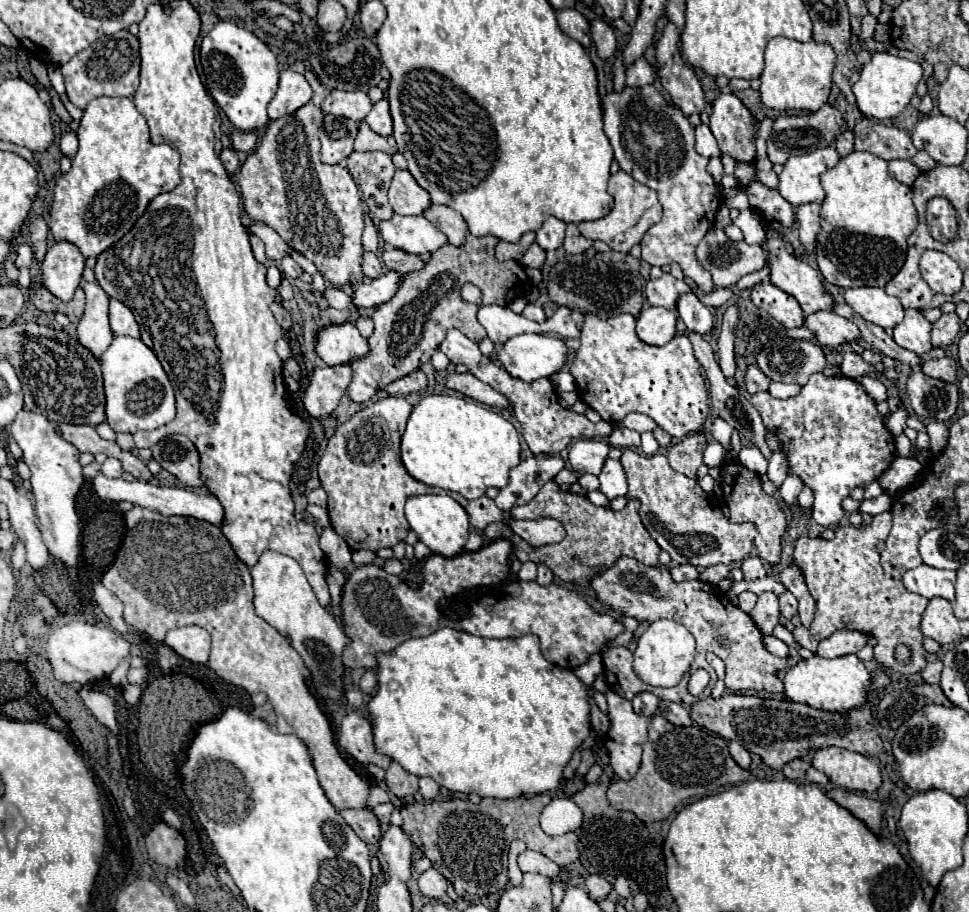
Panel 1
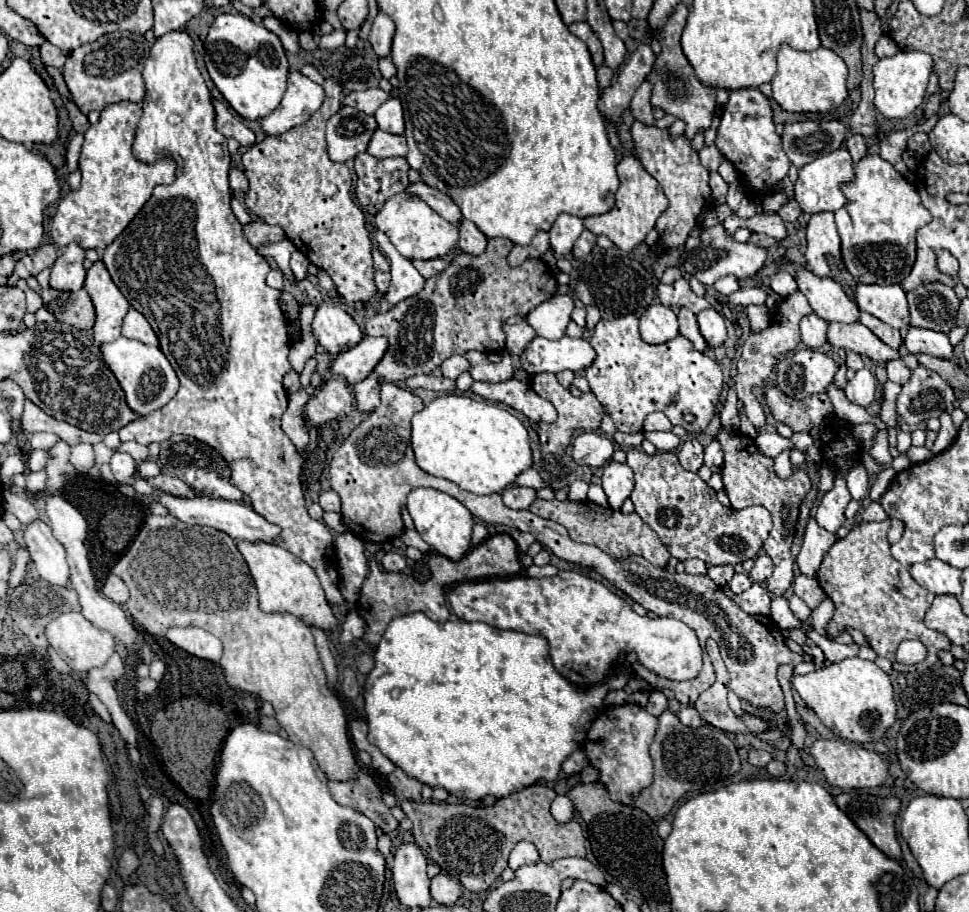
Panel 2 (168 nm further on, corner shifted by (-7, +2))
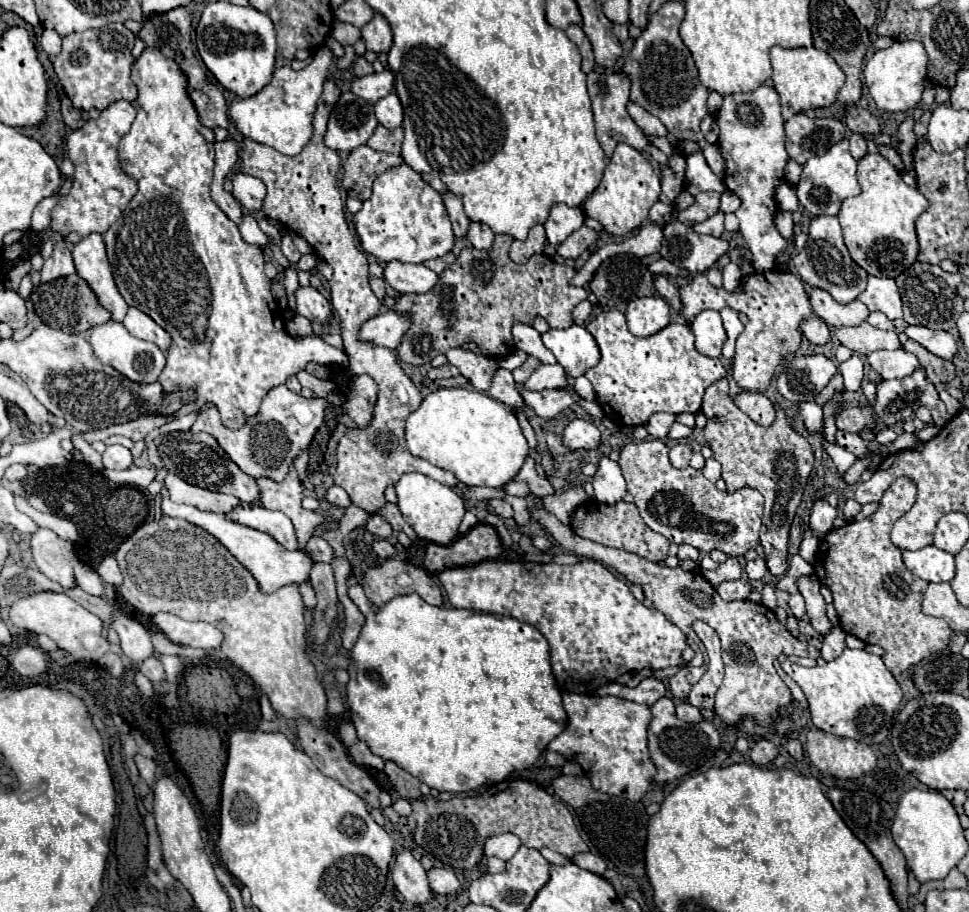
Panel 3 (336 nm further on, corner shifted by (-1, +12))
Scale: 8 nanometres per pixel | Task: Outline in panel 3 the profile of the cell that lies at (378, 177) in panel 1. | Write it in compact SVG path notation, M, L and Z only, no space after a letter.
M369 146L355 148L347 162L343 164L343 188L349 196L357 200L367 200L371 196L373 180L385 170L403 164L401 156L377 152Z

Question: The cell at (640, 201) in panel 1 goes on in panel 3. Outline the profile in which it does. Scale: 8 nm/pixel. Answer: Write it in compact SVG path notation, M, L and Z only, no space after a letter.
M619 144L603 172L603 178L595 192L585 200L583 210L589 218L595 218L613 236L623 236L643 226L649 216L649 208L659 200L661 182L649 160L629 144Z

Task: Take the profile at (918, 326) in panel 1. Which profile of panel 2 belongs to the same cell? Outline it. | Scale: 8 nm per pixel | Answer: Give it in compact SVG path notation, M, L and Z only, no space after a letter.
M909 328L903 342L911 354L929 354L929 356L937 356L937 358L953 356L953 346L949 344L947 334L943 334L943 332Z

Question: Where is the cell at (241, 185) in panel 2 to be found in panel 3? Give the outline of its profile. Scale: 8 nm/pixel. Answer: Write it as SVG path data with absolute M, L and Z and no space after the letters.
M239 172L233 176L233 196L243 204L245 210L261 210L265 200L265 184L259 178Z

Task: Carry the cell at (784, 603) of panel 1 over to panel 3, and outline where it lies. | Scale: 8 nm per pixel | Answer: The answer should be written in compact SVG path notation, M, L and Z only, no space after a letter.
M793 594L791 600L789 600L789 608L791 608L793 616L797 620L801 620L805 616L805 600L803 600L803 596L801 594Z

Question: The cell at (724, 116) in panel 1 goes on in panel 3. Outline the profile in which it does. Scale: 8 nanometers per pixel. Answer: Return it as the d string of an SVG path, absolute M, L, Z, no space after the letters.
M759 86L755 92L749 94L731 94L723 98L723 106L717 112L717 124L719 124L719 150L725 158L725 186L741 200L741 206L737 208L737 218L741 222L741 236L749 244L749 250L753 254L753 268L755 272L769 272L775 266L775 258L785 250L787 240L779 234L775 228L775 214L777 214L777 202L775 202L775 188L785 180L785 164L789 160L789 154L785 150L785 120L781 116L779 108L779 96L775 88L771 86Z

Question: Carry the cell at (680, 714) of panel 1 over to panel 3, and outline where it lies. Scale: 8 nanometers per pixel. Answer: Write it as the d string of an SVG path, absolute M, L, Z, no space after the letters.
M683 702L683 704L677 706L677 718L685 720L685 722L689 722L689 724L697 724L697 722L703 720L701 712L699 712L695 706L687 704L687 702Z

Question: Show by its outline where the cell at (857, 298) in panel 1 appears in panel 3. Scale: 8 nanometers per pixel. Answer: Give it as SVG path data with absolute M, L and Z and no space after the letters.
M869 276L867 288L859 294L857 300L863 302L871 312L875 312L875 310L883 312L889 320L903 318L899 288L897 288L895 280L891 280L891 278Z

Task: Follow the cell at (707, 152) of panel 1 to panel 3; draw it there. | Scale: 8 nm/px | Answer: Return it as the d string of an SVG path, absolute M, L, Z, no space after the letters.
M701 150L687 156L687 166L685 166L685 190L693 196L705 190L715 190L715 192L725 192L725 184L721 178L717 178L711 168L707 166Z

